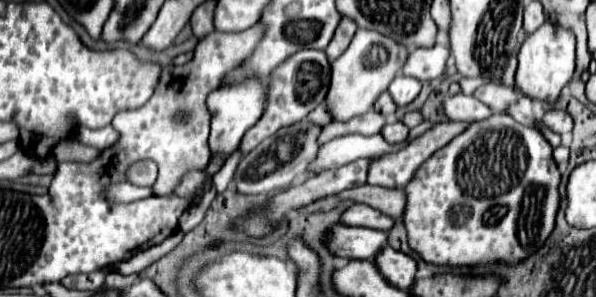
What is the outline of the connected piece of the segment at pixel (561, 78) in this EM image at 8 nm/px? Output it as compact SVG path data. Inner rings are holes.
M544 23L538 33L532 33L518 51L518 69L516 69L516 89L530 99L540 99L554 103L562 87L572 79L574 73L574 35L564 27L554 27Z

